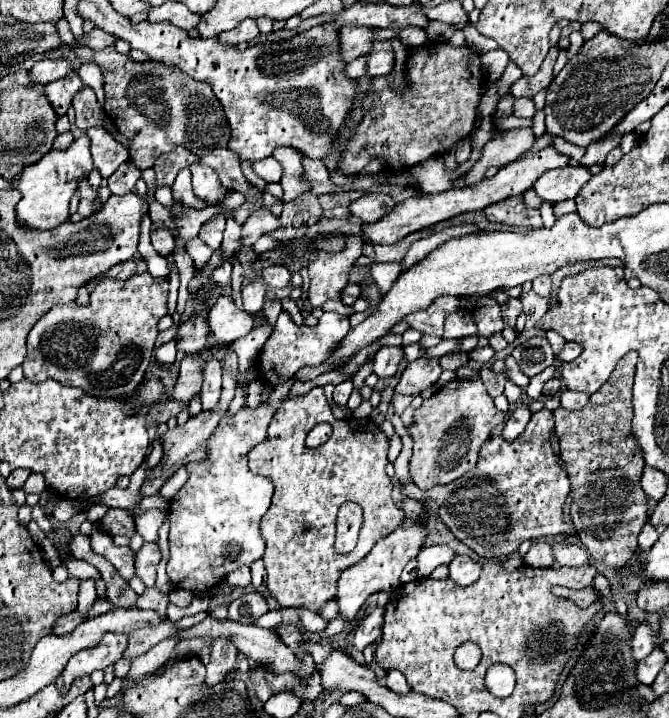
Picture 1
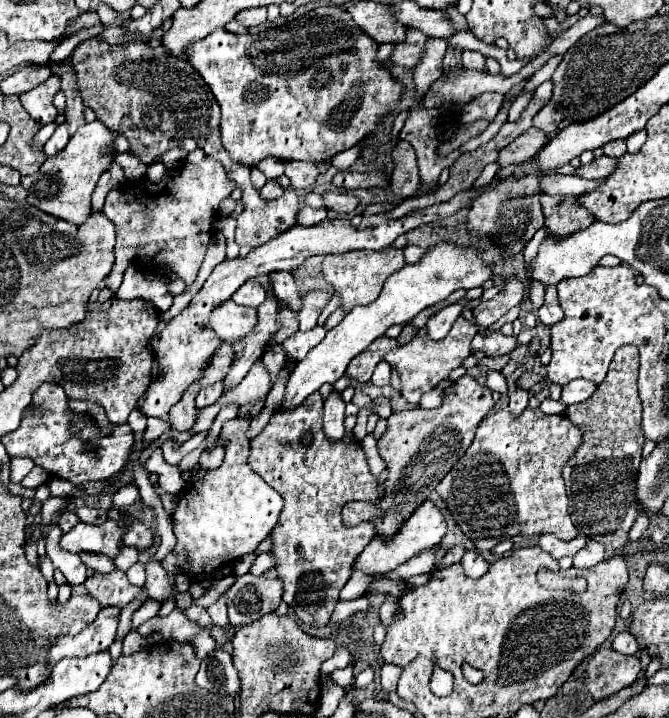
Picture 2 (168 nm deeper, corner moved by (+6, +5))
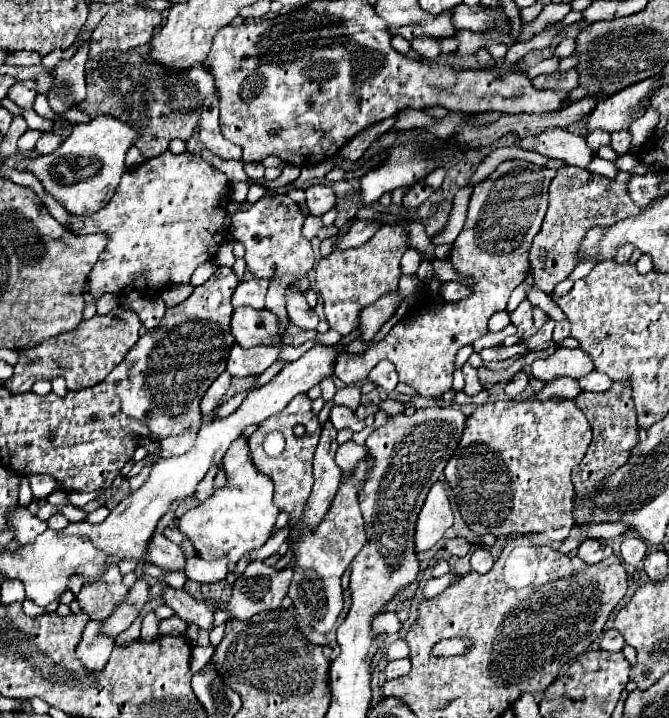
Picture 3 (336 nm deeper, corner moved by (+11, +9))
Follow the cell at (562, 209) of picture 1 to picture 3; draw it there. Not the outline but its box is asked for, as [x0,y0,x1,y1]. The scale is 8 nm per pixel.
[529,166,641,294]

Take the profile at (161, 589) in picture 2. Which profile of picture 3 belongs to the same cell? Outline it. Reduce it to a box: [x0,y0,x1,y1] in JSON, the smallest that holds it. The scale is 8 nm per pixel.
[163,588,217,632]

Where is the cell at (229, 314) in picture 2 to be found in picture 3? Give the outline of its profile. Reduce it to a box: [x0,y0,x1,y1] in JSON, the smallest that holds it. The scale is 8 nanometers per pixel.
[231,306,277,348]

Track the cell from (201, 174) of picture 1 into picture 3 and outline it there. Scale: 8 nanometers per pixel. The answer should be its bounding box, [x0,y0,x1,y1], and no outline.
[67,152,231,300]

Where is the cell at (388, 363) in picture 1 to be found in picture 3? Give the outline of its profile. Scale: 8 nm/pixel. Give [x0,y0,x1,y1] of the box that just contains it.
[367,360,399,392]

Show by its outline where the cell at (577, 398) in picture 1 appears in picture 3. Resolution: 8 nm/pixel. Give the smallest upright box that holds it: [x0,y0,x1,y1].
[579,370,613,392]

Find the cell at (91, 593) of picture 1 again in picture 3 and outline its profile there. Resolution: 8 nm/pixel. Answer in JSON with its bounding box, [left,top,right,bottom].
[7,506,47,544]

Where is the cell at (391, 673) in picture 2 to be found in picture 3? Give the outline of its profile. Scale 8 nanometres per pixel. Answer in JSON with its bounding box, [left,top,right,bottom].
[385,658,411,680]

